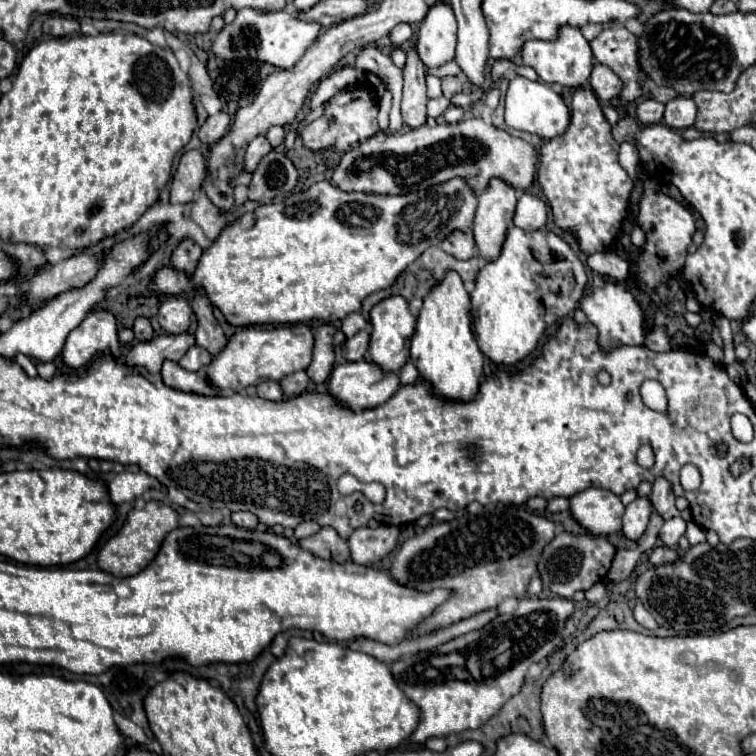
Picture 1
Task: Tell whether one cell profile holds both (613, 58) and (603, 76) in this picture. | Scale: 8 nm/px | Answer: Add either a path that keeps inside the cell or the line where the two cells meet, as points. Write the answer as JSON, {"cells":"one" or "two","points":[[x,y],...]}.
{"cells":"two","points":[[596,62],[604,64],[604,66],[608,66],[608,68],[611,68],[622,79],[624,87],[621,91],[621,94],[619,95],[619,98]]}

